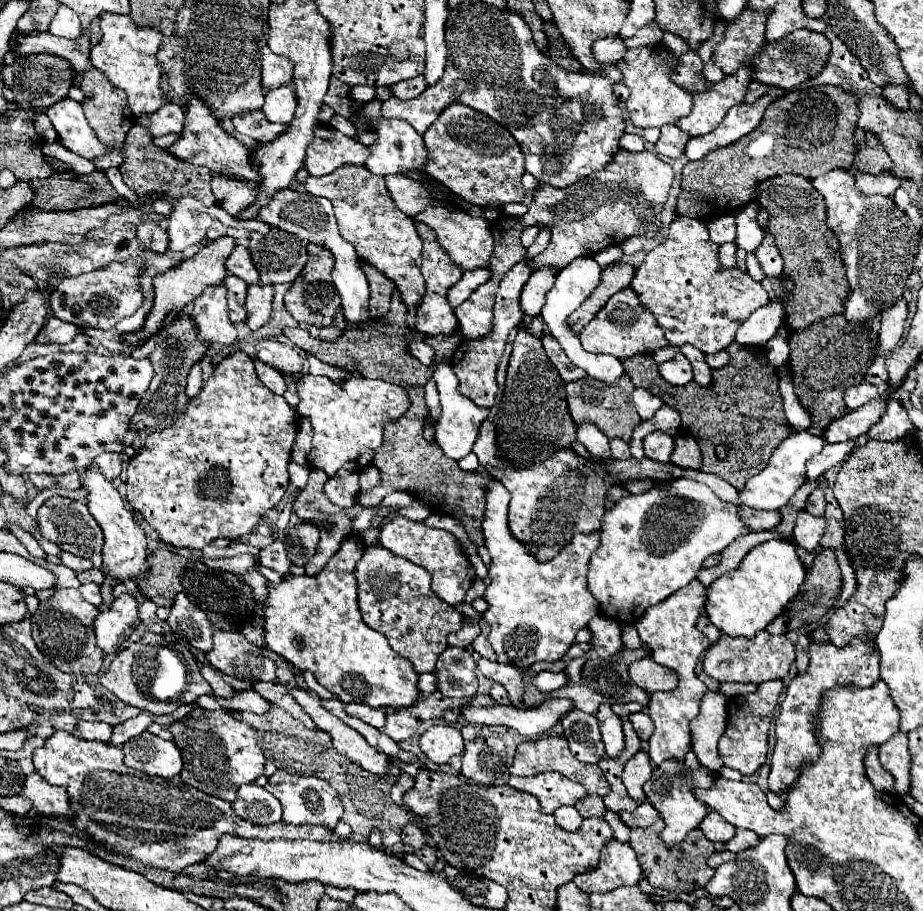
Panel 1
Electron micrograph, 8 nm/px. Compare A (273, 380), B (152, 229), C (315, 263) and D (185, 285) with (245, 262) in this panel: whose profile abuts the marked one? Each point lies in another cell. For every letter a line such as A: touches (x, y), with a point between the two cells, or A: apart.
A: apart
B: apart
C: apart
D: touches (228, 257)

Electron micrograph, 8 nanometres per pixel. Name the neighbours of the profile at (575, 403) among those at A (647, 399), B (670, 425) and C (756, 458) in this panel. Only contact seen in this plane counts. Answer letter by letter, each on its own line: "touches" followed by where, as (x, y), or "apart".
A: touches (634, 404)
B: touches (632, 430)
C: touches (630, 379)

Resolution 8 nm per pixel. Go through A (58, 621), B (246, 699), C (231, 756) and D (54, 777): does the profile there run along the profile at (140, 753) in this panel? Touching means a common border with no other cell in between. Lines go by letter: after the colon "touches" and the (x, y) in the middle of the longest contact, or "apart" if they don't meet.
A: apart
B: apart
C: touches (181, 756)
D: touches (141, 770)

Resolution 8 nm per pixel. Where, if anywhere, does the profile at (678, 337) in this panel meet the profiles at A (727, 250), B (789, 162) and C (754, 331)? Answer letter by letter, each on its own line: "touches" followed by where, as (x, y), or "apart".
A: touches (720, 260)
B: touches (693, 218)
C: touches (748, 317)

